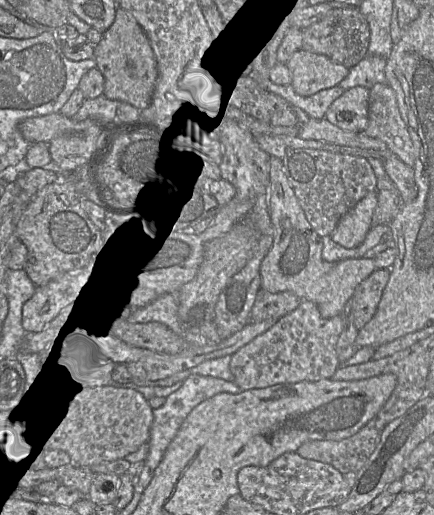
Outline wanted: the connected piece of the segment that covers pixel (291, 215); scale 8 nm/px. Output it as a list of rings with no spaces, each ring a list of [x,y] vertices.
[[[269,158],[269,215],[273,227],[271,248],[260,265],[261,289],[271,293],[288,291],[315,303],[323,318],[341,315],[356,287],[377,268],[374,259],[348,258],[338,262],[322,259],[322,237],[307,221],[304,211],[283,171],[282,160]]]

